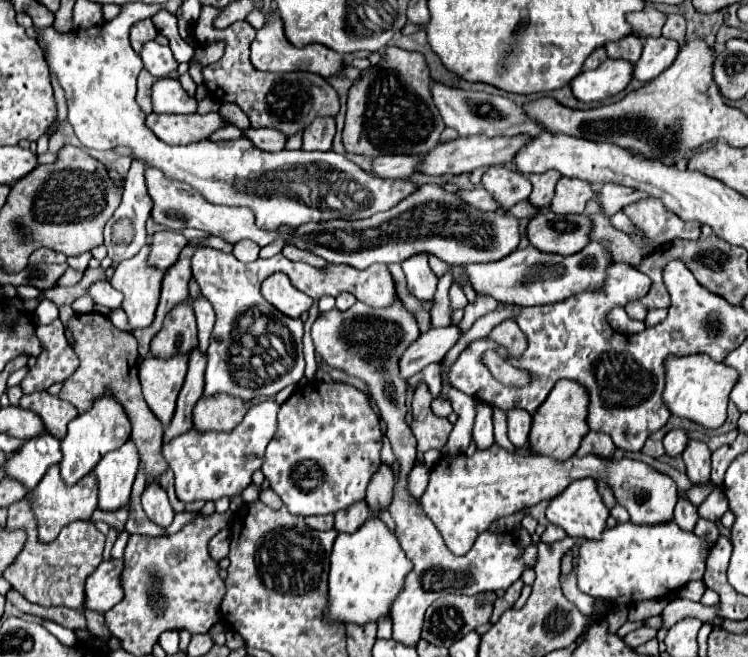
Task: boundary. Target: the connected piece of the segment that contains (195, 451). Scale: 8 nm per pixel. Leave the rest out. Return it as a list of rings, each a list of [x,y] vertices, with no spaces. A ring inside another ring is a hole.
[[[265,400],[255,406],[251,406],[241,420],[239,426],[235,426],[231,432],[197,432],[189,430],[185,434],[179,434],[177,438],[169,440],[161,448],[161,456],[167,460],[169,468],[175,472],[175,490],[177,498],[183,502],[195,502],[195,500],[219,500],[223,496],[239,496],[249,484],[255,470],[261,470],[265,462],[265,448],[269,444],[269,438],[273,438],[277,430],[277,410],[281,404],[277,400]]]

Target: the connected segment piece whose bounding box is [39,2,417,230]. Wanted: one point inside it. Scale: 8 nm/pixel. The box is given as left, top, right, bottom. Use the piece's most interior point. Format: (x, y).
(98, 71)

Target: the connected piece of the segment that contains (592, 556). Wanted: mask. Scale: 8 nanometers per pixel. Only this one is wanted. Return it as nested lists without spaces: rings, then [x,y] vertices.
[[[673,520],[663,522],[661,526],[639,526],[633,522],[617,524],[615,528],[605,530],[601,540],[587,540],[579,548],[579,564],[577,564],[577,582],[579,590],[593,596],[605,598],[621,604],[635,604],[649,598],[663,598],[679,588],[683,588],[691,580],[701,580],[705,574],[705,560],[709,556],[711,542],[701,540],[695,532],[681,530]]]

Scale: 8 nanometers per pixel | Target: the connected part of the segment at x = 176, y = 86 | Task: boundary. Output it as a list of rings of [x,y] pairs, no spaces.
[[[175,78],[155,80],[151,102],[155,114],[191,114],[197,108],[197,100],[189,98]]]

